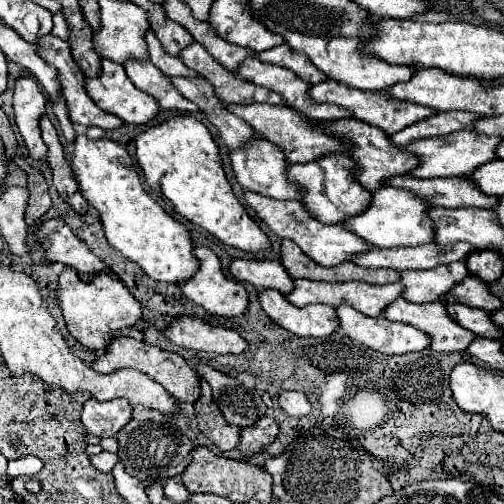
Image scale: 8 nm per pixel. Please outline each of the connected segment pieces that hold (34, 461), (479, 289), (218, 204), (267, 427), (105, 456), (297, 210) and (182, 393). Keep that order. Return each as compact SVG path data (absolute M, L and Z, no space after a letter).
M23 456L19 460L9 460L9 478L15 476L35 476L43 468L43 462L35 456Z
M475 276L465 278L443 298L443 304L449 304L449 302L459 302L459 304L465 304L471 308L481 308L487 312L495 312L503 306L503 302L495 300L495 296L491 294L489 284Z
M175 116L167 122L149 128L137 136L137 160L143 168L147 184L163 194L189 222L205 228L221 242L245 252L263 252L271 248L267 234L247 214L243 204L235 198L233 188L225 176L219 146L211 132L193 116Z
M263 416L253 426L243 428L241 444L237 446L237 450L245 456L263 454L265 448L277 438L277 432L279 432L279 424L275 422L275 418Z
M103 450L101 454L91 456L89 460L91 461L91 464L97 468L97 470L107 473L113 470L113 464L115 464L119 458L117 458L117 454L111 454L111 452L105 452L105 450Z
M245 192L245 200L275 234L279 234L281 238L291 238L293 242L297 242L299 248L321 266L337 266L337 264L351 262L357 254L363 254L363 252L373 248L363 238L359 238L355 232L347 230L343 224L333 226L333 224L319 222L317 218L313 218L307 212L305 204L301 204L299 200L275 200L275 198L255 194L255 192Z
M115 338L109 344L107 352L93 362L93 370L101 372L101 374L109 374L109 372L115 372L115 370L121 370L121 368L135 368L135 370L147 374L149 378L159 382L179 402L195 402L199 398L199 376L175 352L165 352L165 350L161 350L157 346L139 342L135 338Z

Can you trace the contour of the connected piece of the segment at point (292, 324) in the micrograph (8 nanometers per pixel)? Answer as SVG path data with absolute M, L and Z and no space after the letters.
M279 290L261 292L259 302L271 320L275 320L279 326L297 336L325 338L331 336L339 326L339 318L333 306L315 304L297 308L291 302L287 302Z

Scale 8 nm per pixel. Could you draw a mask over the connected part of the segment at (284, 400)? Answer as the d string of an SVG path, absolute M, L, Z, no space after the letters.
M283 392L279 404L289 416L305 416L311 412L311 404L303 392Z

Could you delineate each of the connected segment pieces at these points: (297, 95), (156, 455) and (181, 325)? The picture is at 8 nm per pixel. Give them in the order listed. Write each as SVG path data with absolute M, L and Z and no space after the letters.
M247 58L235 74L243 80L249 80L253 84L265 86L269 90L279 92L285 98L285 106L299 110L311 120L319 122L331 122L341 118L351 118L351 112L347 108L339 108L335 104L317 104L309 96L309 84L301 80L295 72L275 66L275 64L263 64L259 58Z
M131 420L129 424L125 424L121 428L121 432L117 434L119 440L119 458L125 466L125 470L143 480L165 480L165 478L177 478L183 474L183 470L191 464L191 450L193 450L193 442L183 436L177 428L173 428L171 424L163 424L163 422L155 422L155 420Z
M179 316L163 334L173 344L197 352L241 354L247 348L247 342L235 330L211 326L195 316Z

